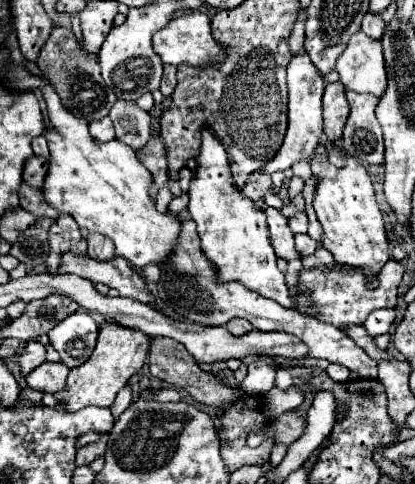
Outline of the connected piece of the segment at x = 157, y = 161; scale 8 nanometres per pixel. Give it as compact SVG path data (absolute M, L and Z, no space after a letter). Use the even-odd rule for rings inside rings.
M162 136L150 138L148 146L144 146L144 150L136 150L136 156L148 168L148 172L154 176L154 188L150 192L152 192L152 198L156 198L158 190L170 184L168 166L166 166L168 164L168 152L164 150Z

